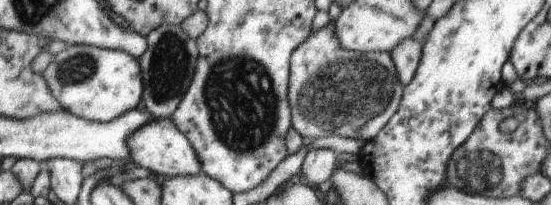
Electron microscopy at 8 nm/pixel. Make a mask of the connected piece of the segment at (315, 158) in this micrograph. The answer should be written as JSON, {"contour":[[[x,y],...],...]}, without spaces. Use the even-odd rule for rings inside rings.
{"contour":[[[319,148],[307,151],[303,159],[302,174],[311,185],[321,185],[327,179],[331,180],[331,175],[339,166],[337,153],[333,149]]]}

